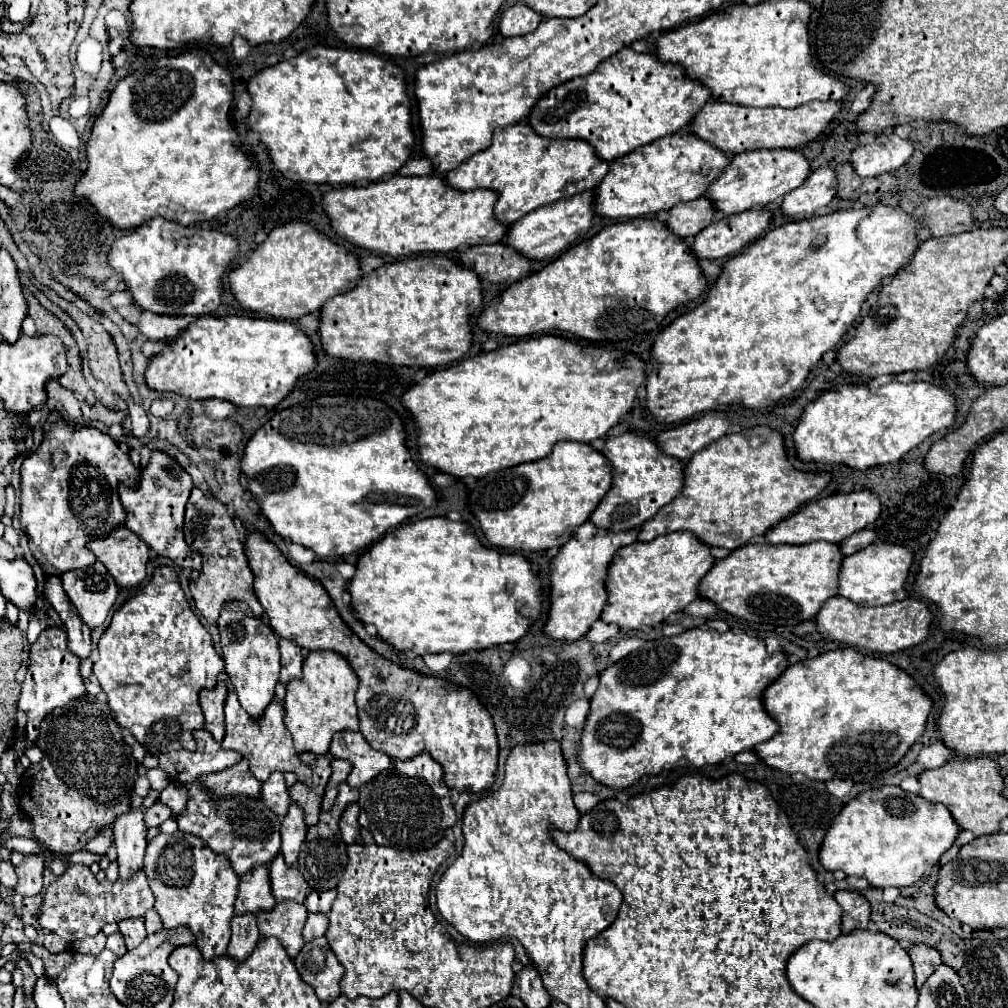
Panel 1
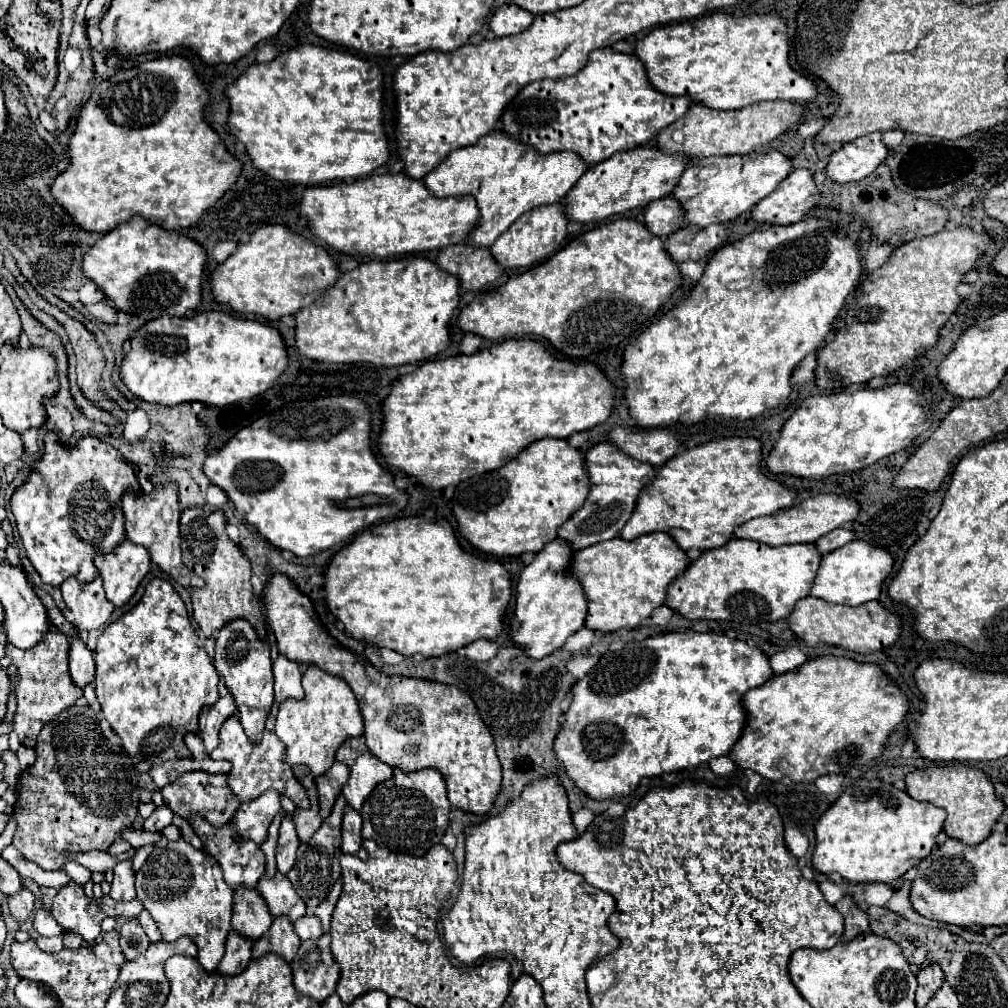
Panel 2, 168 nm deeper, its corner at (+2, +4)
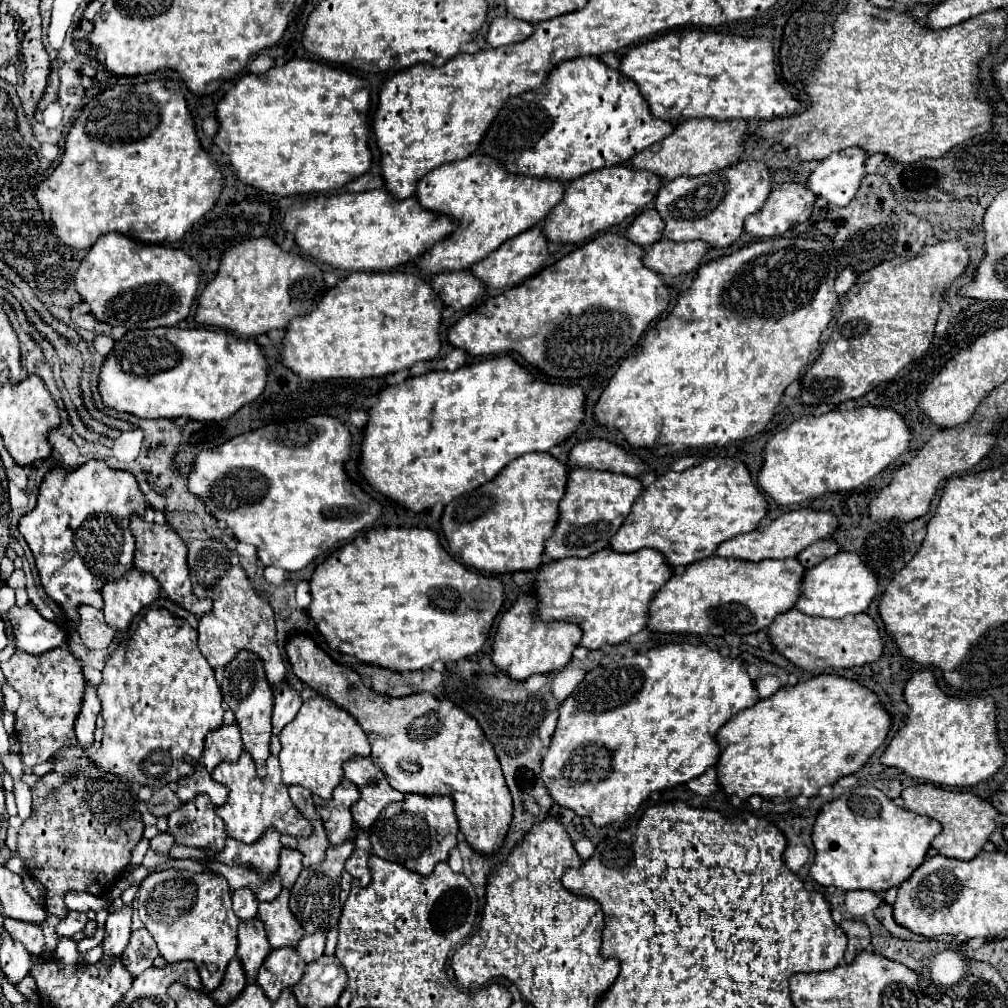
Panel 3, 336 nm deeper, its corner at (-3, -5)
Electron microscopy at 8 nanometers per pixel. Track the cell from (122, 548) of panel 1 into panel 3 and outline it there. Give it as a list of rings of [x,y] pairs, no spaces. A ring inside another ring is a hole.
[[[128,571],[122,579],[106,583],[102,589],[106,625],[126,631],[138,611],[158,597],[158,583],[150,575],[138,575],[138,571]]]

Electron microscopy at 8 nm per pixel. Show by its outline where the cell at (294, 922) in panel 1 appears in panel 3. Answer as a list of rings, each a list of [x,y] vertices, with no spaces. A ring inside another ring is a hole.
[[[282,947],[282,951],[272,951],[266,957],[256,983],[266,991],[270,1001],[276,1001],[284,989],[290,989],[300,981],[304,967],[306,963],[302,963],[296,949]]]

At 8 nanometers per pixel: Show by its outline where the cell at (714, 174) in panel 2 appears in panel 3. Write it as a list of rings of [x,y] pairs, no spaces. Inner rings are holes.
[[[740,161],[734,167],[712,171],[702,179],[674,179],[662,183],[652,207],[664,221],[668,241],[704,241],[712,247],[728,247],[744,231],[746,215],[762,209],[772,191],[768,167],[760,161]]]

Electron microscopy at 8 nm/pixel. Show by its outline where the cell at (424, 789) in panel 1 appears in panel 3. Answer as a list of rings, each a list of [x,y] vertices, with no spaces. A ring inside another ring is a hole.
[[[404,795],[402,803],[392,803],[386,807],[370,829],[372,853],[408,867],[418,875],[432,875],[436,863],[448,859],[450,849],[456,847],[458,837],[458,821],[454,817],[454,805],[450,797],[420,797],[420,795]]]

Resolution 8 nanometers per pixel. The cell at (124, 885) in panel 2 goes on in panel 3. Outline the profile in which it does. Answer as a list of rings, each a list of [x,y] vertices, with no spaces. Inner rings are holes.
[[[124,905],[120,911],[116,913],[110,913],[110,917],[106,919],[106,925],[104,925],[104,941],[102,941],[102,947],[104,947],[104,955],[100,959],[102,965],[110,967],[112,961],[122,955],[122,951],[126,949],[128,945],[128,939],[130,939],[130,923],[132,923],[132,907],[130,905]]]

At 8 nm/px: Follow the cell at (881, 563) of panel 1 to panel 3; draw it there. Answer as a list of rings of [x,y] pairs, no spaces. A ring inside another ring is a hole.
[[[838,551],[836,555],[824,559],[822,563],[806,569],[806,577],[802,579],[802,593],[796,599],[794,609],[812,617],[840,619],[844,615],[864,613],[870,601],[876,597],[876,593],[878,593],[878,581],[876,575],[870,571],[870,567],[866,567],[858,559],[858,555]]]

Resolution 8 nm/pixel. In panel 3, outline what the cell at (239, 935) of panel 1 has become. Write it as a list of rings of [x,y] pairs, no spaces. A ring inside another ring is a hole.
[[[232,959],[228,969],[226,969],[226,977],[224,977],[222,985],[218,989],[210,991],[208,997],[214,999],[214,1003],[218,1007],[226,1007],[230,1001],[234,1001],[244,991],[246,985],[248,985],[248,981],[246,981],[246,975],[242,971],[242,965],[238,963],[238,959]]]

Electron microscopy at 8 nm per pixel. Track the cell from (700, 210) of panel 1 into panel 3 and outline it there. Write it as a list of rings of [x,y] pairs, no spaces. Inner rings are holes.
[[[644,209],[626,229],[624,237],[640,247],[648,247],[650,243],[662,239],[662,221],[658,219],[658,211]]]

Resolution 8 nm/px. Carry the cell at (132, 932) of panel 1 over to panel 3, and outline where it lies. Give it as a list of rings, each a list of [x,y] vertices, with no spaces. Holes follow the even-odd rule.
[[[146,929],[132,931],[130,943],[126,951],[122,953],[122,965],[136,977],[148,967],[152,967],[152,961],[156,957],[158,957],[158,949],[156,949],[152,935]]]

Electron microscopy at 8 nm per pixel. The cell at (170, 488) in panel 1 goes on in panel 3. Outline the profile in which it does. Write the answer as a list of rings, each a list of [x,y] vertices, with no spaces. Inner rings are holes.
[[[132,517],[130,521],[130,531],[136,539],[136,555],[134,555],[134,565],[138,571],[152,575],[160,587],[166,591],[168,599],[174,601],[176,605],[180,605],[182,609],[190,611],[196,617],[202,617],[204,613],[208,613],[212,609],[212,601],[206,599],[198,599],[192,591],[192,583],[188,577],[188,563],[186,563],[186,555],[188,549],[184,545],[184,541],[172,531],[172,527],[166,525],[148,525],[142,517]]]

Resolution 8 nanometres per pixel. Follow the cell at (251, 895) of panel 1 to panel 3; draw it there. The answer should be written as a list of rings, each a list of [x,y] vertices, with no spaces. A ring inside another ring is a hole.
[[[260,919],[254,923],[240,923],[238,927],[238,961],[250,983],[256,981],[258,969],[264,963],[266,955],[270,953],[270,943],[266,943],[266,931]]]

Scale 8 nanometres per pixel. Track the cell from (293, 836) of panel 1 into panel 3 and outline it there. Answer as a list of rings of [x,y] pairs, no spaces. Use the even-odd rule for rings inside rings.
[[[282,847],[282,851],[280,851],[280,865],[278,865],[278,871],[276,871],[280,875],[282,887],[290,889],[296,883],[300,871],[302,871],[302,853]]]

